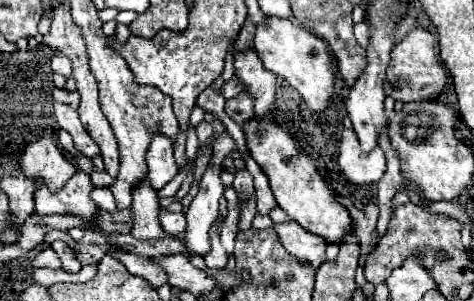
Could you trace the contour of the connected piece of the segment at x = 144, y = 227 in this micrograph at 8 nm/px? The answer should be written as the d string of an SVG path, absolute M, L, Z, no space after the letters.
M144 180L134 190L134 202L132 202L132 214L134 214L134 228L132 236L138 240L158 240L164 236L164 230L158 222L158 194L154 188L150 188L150 182Z

